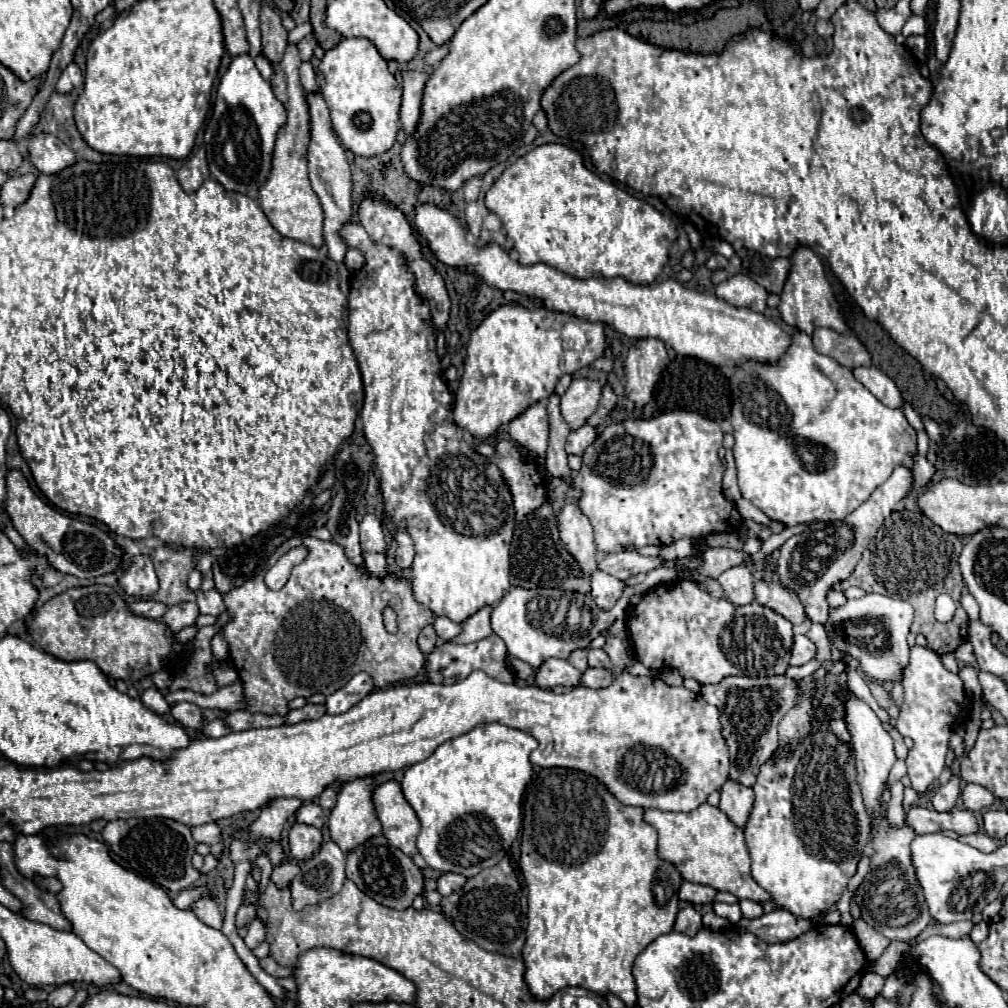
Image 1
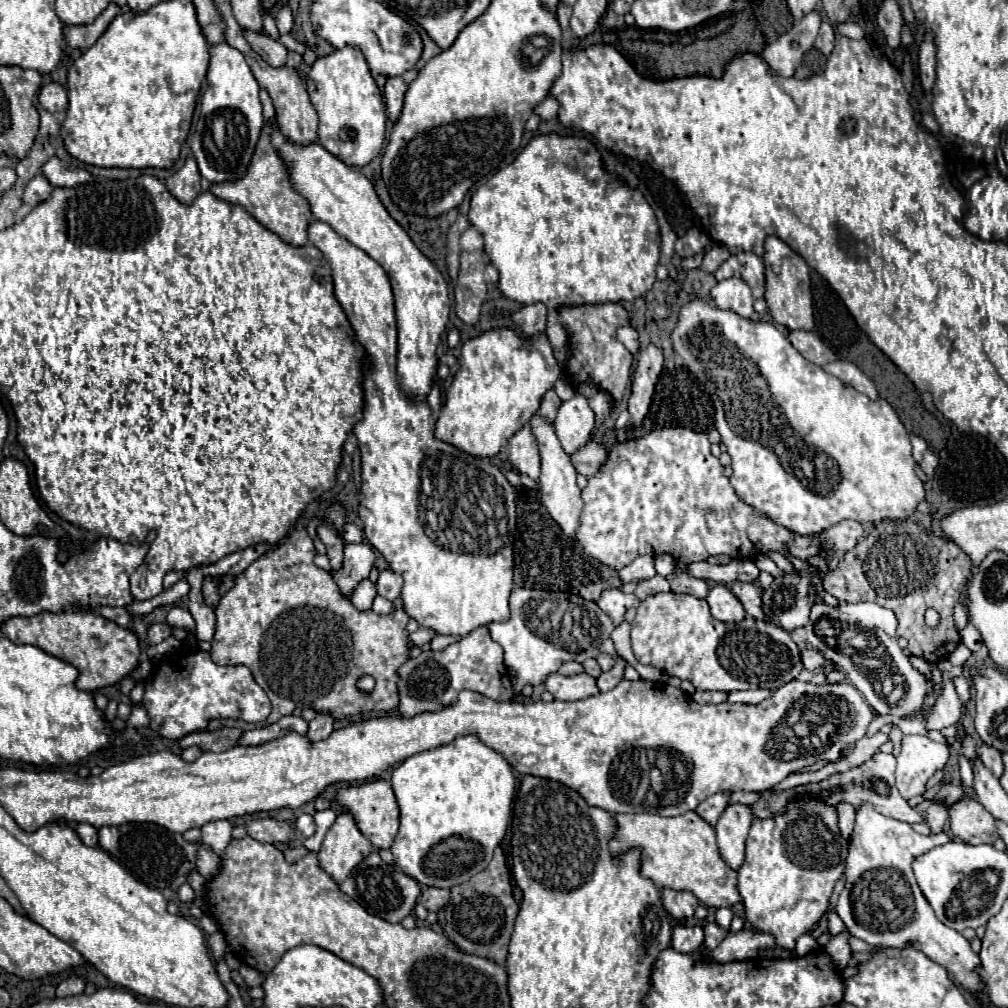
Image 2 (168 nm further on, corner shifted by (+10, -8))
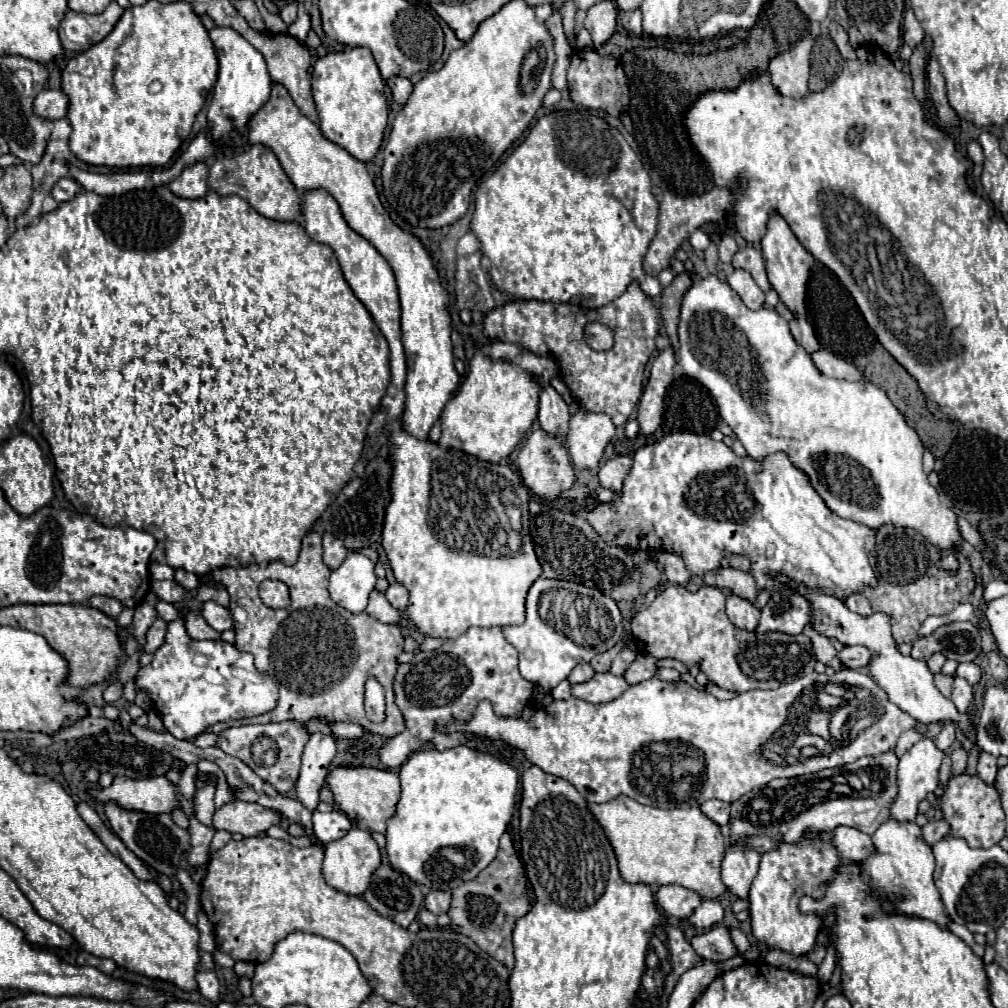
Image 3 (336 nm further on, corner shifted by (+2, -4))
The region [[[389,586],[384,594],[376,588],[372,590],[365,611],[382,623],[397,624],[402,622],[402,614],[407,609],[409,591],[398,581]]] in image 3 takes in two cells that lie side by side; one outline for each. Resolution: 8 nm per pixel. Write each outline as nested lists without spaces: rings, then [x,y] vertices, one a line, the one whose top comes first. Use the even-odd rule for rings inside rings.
[[[394,582],[390,584],[388,590],[386,590],[385,595],[388,599],[389,604],[391,604],[394,609],[404,614],[405,609],[407,609],[409,600],[408,588],[404,586],[401,582]]]
[[[376,588],[372,590],[368,597],[368,604],[365,611],[369,616],[380,620],[382,623],[397,624],[402,622],[402,614],[394,609],[386,599],[385,593],[378,592]]]

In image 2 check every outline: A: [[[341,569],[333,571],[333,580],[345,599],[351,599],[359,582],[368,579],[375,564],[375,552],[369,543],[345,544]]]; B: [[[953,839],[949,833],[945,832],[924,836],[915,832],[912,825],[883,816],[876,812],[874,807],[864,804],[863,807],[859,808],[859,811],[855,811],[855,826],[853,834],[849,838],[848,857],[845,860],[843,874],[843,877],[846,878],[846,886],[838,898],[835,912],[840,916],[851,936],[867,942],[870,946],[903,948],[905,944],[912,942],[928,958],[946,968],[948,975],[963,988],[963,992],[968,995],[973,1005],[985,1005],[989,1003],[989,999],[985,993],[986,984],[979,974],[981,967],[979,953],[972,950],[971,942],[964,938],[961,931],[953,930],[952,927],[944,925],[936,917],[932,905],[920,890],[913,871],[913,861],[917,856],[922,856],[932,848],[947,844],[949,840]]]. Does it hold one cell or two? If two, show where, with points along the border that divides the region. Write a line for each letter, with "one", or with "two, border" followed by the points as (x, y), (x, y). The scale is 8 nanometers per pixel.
A: one
B: one

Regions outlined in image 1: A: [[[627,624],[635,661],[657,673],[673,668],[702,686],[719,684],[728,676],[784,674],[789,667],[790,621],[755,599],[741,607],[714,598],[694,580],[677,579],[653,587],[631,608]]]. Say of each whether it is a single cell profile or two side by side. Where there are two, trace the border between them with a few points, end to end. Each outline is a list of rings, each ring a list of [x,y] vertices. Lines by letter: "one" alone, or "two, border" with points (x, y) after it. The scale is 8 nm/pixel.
A: one

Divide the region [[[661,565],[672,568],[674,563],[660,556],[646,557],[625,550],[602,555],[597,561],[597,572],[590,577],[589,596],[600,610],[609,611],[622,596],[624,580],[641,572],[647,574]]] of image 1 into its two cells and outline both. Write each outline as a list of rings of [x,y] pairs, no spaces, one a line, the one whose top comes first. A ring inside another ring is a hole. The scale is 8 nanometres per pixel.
[[[623,550],[600,556],[597,561],[597,570],[624,581],[634,574],[641,572],[647,574],[654,571],[661,565],[672,568],[674,563],[673,561],[663,560],[660,556],[646,557],[636,552]]]
[[[601,570],[594,572],[590,579],[591,591],[589,596],[592,597],[600,610],[609,611],[622,596],[625,583]]]

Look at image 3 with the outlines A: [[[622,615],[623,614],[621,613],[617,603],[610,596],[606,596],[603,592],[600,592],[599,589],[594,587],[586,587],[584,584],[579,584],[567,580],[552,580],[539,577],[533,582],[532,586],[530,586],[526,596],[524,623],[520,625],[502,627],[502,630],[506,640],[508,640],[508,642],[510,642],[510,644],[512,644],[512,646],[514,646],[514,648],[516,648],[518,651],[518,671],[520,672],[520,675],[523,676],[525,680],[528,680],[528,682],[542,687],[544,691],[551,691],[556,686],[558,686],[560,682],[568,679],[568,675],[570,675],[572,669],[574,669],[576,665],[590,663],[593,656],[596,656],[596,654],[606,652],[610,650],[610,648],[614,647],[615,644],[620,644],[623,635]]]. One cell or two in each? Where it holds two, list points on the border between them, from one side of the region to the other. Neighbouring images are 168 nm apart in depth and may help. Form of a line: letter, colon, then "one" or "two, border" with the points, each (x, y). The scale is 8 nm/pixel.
A: one

